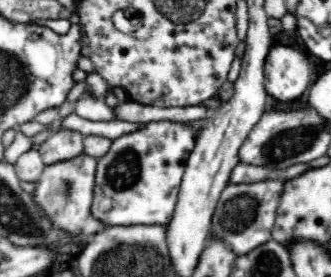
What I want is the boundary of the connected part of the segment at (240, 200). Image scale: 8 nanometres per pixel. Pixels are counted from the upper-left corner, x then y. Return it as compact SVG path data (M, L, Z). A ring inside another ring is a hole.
M259 181L251 184L228 183L216 203L210 237L220 241L233 255L242 256L272 239L272 231L285 181Z

